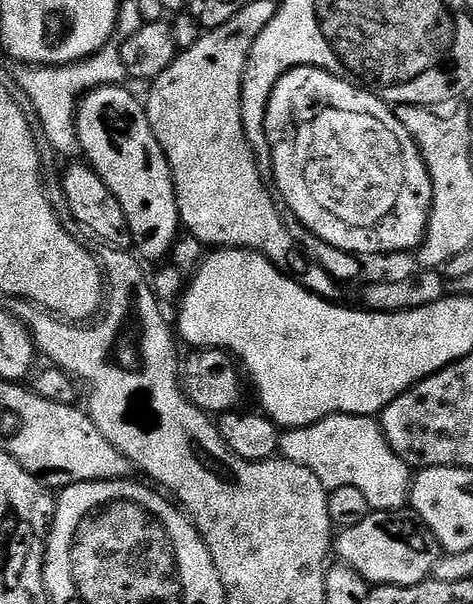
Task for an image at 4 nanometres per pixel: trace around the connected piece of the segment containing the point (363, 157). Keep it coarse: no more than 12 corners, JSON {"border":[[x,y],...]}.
{"border":[[320,67],[270,94],[273,186],[352,255],[413,252],[432,181],[391,104]]}

